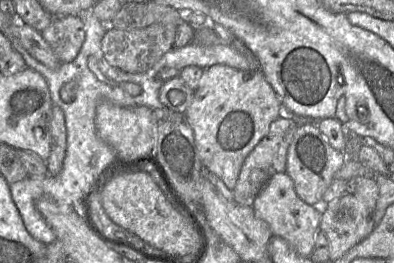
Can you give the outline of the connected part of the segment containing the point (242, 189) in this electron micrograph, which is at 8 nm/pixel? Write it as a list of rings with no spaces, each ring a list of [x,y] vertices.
[[[279,116],[271,123],[267,134],[258,142],[242,164],[236,186],[232,190],[234,202],[241,206],[252,207],[256,196],[267,181],[274,174],[285,172],[288,148],[297,128],[298,125],[294,120],[283,116]]]

